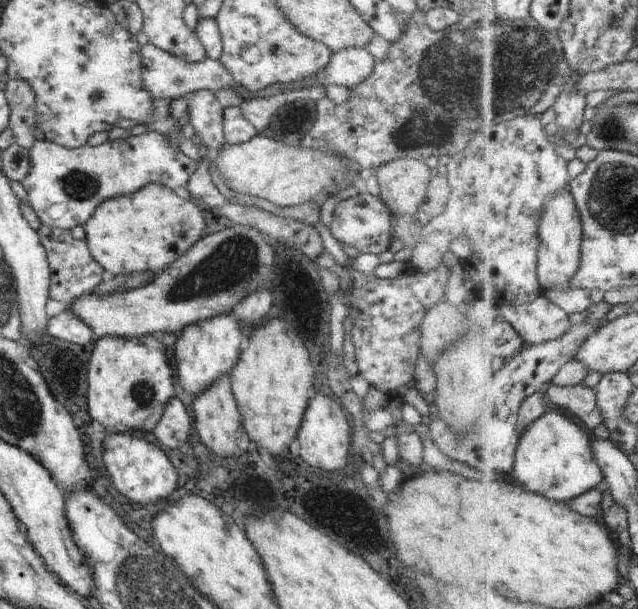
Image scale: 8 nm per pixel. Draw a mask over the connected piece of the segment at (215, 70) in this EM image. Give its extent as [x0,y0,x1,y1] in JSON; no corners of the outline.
[140,42,253,100]

